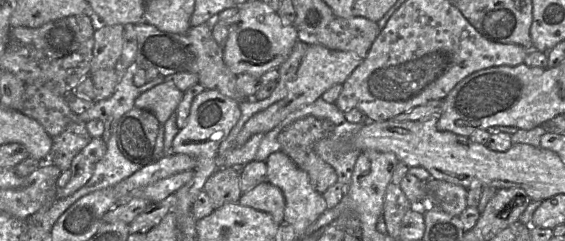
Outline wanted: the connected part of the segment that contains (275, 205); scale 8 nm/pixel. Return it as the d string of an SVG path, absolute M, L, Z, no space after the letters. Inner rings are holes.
M262 182L252 190L242 193L238 202L271 215L278 225L285 223L285 198L282 190L275 185Z

